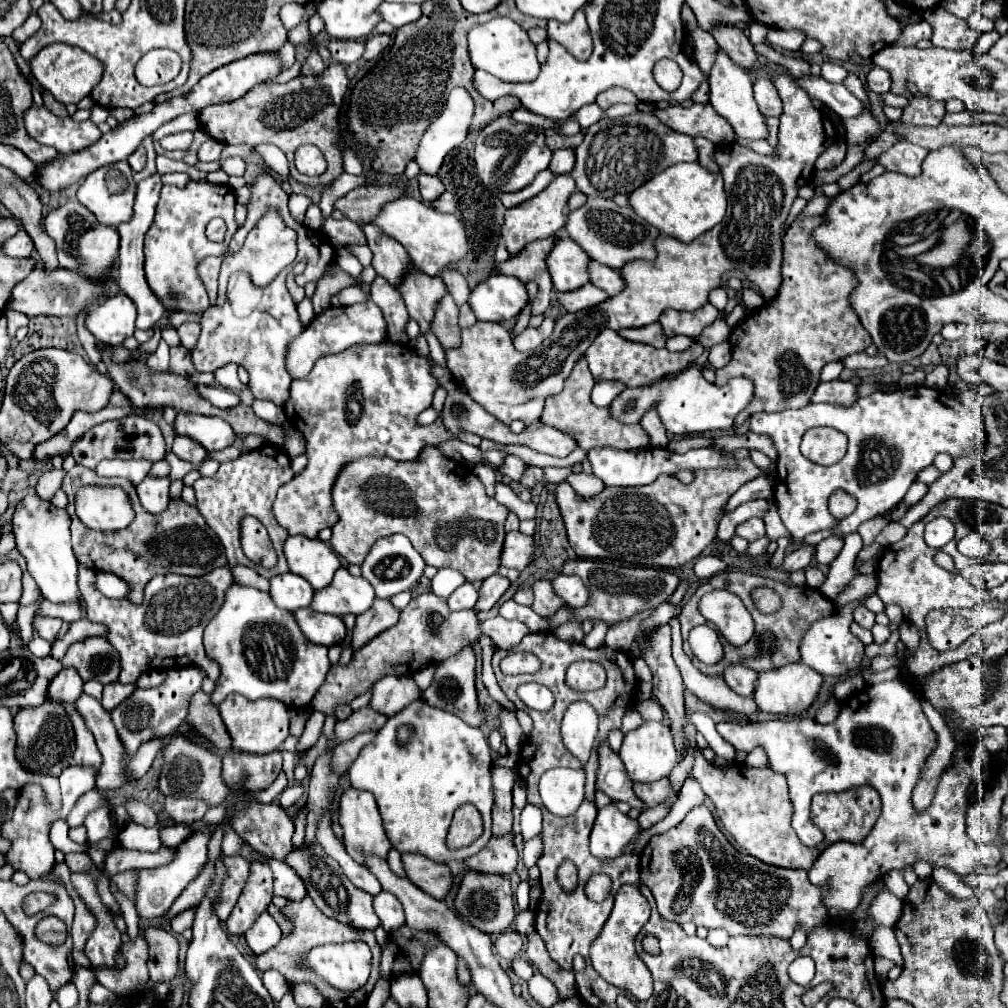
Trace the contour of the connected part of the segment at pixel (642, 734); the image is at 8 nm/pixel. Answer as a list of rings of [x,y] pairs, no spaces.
[[[644,722],[638,730],[632,730],[624,736],[624,744],[620,748],[620,758],[626,766],[626,772],[632,782],[654,782],[660,778],[666,778],[672,768],[678,764],[678,752],[674,748],[674,740],[670,734],[670,728],[662,722]]]

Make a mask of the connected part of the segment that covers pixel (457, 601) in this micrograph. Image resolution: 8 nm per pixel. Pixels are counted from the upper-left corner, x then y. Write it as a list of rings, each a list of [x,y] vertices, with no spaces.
[[[464,582],[448,598],[450,610],[468,610],[468,608],[474,608],[476,602],[478,602],[478,588],[474,584],[470,584],[470,582]]]

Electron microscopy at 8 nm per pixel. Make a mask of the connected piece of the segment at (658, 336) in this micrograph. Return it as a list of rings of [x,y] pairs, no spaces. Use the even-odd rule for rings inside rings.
[[[658,322],[656,324],[650,324],[650,326],[642,326],[642,328],[624,328],[618,334],[622,338],[626,338],[626,340],[650,344],[650,346],[656,346],[656,348],[662,348],[664,342],[666,342],[664,332],[662,332],[662,326]]]

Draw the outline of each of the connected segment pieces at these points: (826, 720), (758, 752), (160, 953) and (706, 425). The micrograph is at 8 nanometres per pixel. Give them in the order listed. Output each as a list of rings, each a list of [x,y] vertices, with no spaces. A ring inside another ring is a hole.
[[[830,698],[830,700],[818,710],[816,720],[822,722],[822,724],[830,724],[830,722],[834,722],[834,720],[838,718],[838,712],[840,712],[840,704],[838,704],[838,700],[836,700],[836,698]]]
[[[756,748],[754,750],[754,754],[748,754],[746,756],[746,764],[748,766],[754,766],[754,768],[762,768],[762,766],[766,766],[766,752],[764,752],[764,748]]]
[[[148,926],[146,928],[146,940],[148,940],[148,946],[150,946],[150,960],[148,960],[148,966],[150,964],[156,964],[156,976],[150,980],[152,982],[170,982],[174,980],[176,972],[178,972],[178,940],[174,938],[172,932],[164,930],[164,928],[156,928],[156,926]]]
[[[690,366],[690,368],[682,370],[680,374],[676,374],[672,378],[666,376],[662,380],[652,383],[651,386],[626,388],[612,400],[608,410],[614,416],[614,420],[618,420],[622,424],[636,424],[655,405],[666,432],[676,434],[676,436],[690,436],[694,432],[704,434],[704,432],[712,432],[712,430],[732,428],[736,414],[740,410],[744,410],[750,400],[752,400],[752,382],[747,378],[733,378],[726,386],[720,388],[716,384],[706,382],[702,372],[696,366]],[[628,401],[633,401],[634,408],[624,412],[622,406]]]

